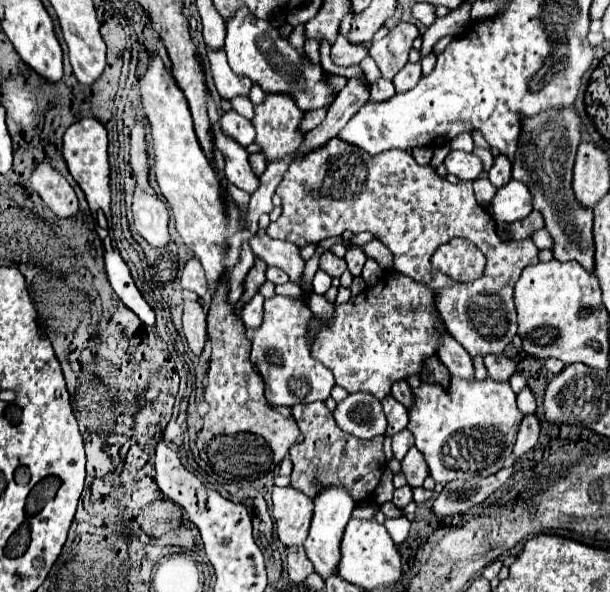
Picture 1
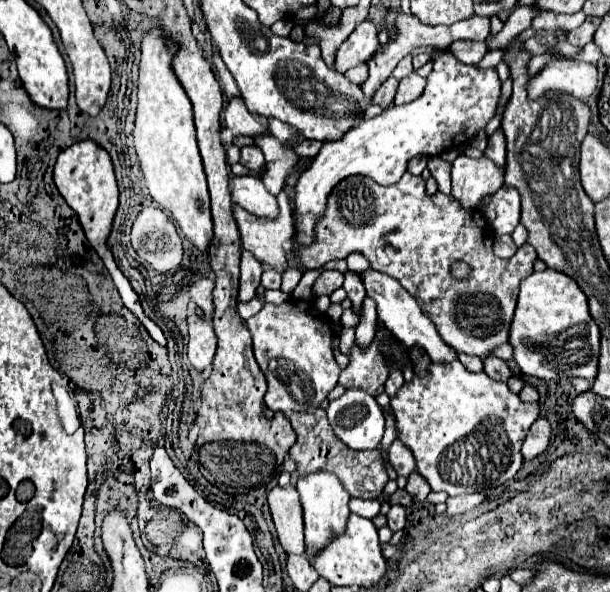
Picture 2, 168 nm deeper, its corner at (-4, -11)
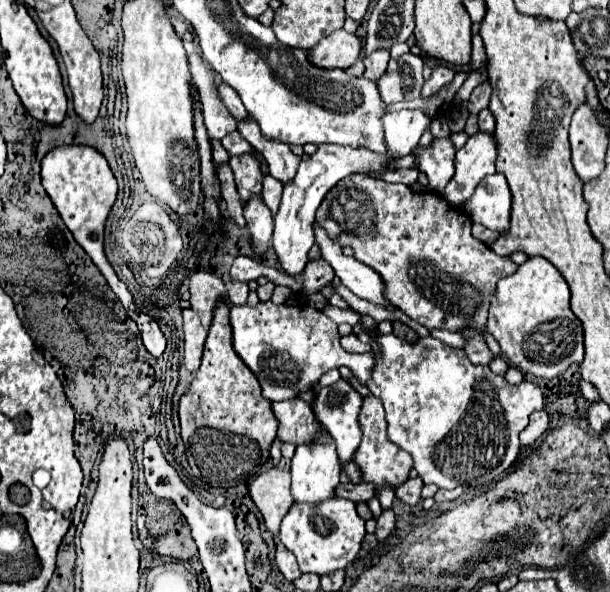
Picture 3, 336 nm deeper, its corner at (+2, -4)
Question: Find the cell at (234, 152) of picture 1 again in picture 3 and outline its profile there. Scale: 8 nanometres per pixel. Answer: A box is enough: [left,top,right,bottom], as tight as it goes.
[245,198,273,256]

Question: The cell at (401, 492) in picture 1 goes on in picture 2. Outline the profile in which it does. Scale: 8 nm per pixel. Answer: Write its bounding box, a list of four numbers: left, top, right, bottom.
[387,505,407,531]

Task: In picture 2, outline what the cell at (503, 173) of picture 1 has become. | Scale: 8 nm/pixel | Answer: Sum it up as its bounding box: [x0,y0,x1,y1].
[485,131,507,167]

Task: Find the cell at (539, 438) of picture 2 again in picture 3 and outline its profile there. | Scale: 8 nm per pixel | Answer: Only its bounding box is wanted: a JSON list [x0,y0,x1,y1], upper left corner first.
[521,410,549,446]

